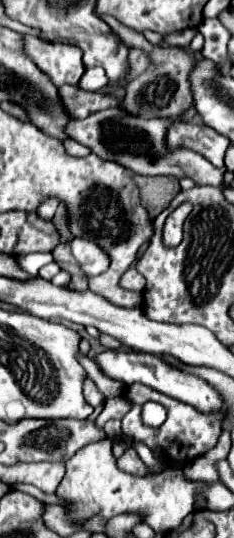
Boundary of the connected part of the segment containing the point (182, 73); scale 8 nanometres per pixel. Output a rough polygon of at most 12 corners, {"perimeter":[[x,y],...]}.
{"perimeter":[[107,17],[129,49],[149,55],[121,109],[137,117],[177,119],[191,107],[193,57],[151,45]]}

